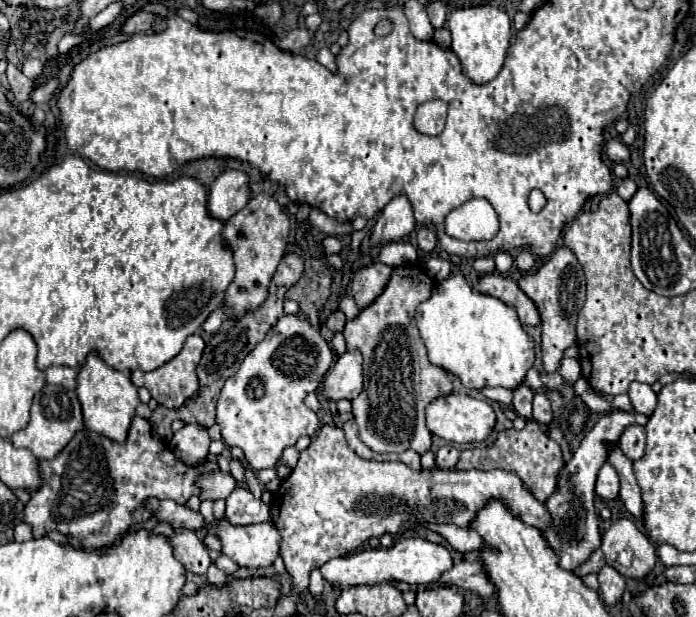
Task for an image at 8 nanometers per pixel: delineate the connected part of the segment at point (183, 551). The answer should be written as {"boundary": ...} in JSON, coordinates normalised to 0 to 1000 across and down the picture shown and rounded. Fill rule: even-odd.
{"boundary":[[[253,856],[241,875],[250,891],[250,901],[264,914],[267,924],[273,924],[279,930],[296,930],[305,908],[299,901],[299,891],[290,882],[290,875],[284,875],[282,862]]]}

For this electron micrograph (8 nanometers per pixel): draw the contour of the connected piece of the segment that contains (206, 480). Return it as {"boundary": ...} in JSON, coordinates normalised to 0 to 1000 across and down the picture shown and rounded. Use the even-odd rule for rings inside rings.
{"boundary":[[[305,762],[293,765],[284,778],[282,788],[287,794],[287,810],[313,810],[313,807],[328,807],[333,794],[339,791],[339,778],[330,765]]]}

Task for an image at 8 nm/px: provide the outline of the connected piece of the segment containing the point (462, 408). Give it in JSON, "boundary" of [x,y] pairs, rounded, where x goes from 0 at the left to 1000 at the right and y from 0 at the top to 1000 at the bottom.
{"boundary":[[[644,639],[629,642],[612,658],[612,690],[624,707],[638,710],[649,720],[672,720],[672,716],[693,716],[701,710],[713,687],[713,671],[698,648],[687,648],[670,639]]]}

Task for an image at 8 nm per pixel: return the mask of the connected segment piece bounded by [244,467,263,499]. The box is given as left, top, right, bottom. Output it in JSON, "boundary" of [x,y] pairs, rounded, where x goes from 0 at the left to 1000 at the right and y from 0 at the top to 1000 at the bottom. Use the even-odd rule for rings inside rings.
{"boundary":[[[351,759],[355,791],[362,797],[368,809],[375,809],[378,791],[365,765],[358,759]]]}

